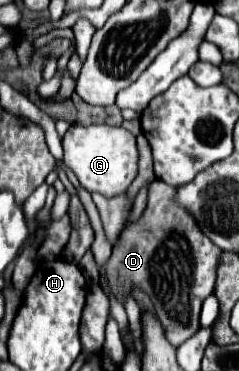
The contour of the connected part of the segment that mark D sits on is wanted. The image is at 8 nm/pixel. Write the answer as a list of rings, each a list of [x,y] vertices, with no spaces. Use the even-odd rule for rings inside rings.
[[[152,182],[144,214],[124,230],[112,248],[106,274],[116,298],[118,286],[126,290],[130,290],[130,286],[140,286],[150,296],[154,312],[166,330],[166,338],[172,346],[180,346],[200,330],[200,308],[204,298],[214,290],[220,252],[222,250],[200,232],[194,218],[174,204],[174,188],[162,182]]]

